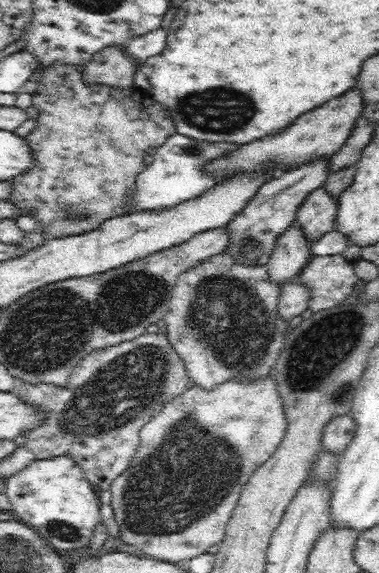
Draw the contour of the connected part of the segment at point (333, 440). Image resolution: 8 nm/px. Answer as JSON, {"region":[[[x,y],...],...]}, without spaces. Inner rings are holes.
{"region":[[[350,413],[334,416],[326,425],[323,431],[323,450],[334,455],[341,456],[355,439],[357,422]]]}

